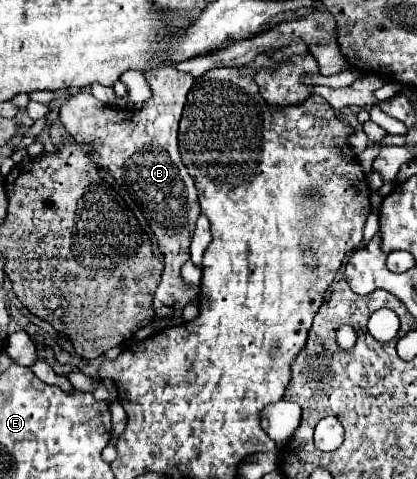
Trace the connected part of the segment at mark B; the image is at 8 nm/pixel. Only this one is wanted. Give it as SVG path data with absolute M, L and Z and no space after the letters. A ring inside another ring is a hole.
M169 66L153 68L145 72L145 78L153 90L153 98L149 98L141 110L115 110L87 92L73 94L59 110L59 120L75 138L75 142L93 146L93 162L99 168L109 170L123 186L123 190L127 190L139 204L153 234L157 236L159 252L165 258L163 278L153 298L155 322L141 328L135 334L137 340L151 336L161 322L181 324L183 308L199 294L199 288L185 288L185 282L181 282L179 276L179 268L189 260L189 244L193 238L191 234L197 216L201 214L197 188L181 162L177 146L177 128L185 106L185 96L193 86L193 76L179 72L175 66Z

